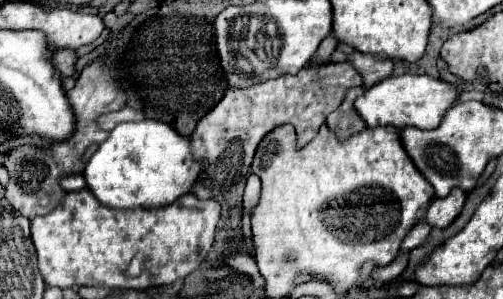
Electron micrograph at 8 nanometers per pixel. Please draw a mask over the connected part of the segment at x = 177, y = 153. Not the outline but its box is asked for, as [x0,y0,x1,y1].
[83,119,201,209]

